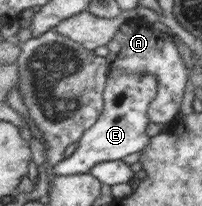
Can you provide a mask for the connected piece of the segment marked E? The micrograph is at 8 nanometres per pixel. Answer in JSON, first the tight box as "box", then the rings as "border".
{"box":[52,70,158,175],"border":[[[108,70],[108,82],[105,88],[105,108],[101,118],[90,127],[74,153],[55,165],[52,169],[56,175],[84,174],[96,164],[122,160],[128,154],[141,152],[149,146],[150,136],[146,136],[146,126],[150,124],[149,107],[157,96],[158,80],[156,75],[138,75],[138,73],[122,73]]]}

